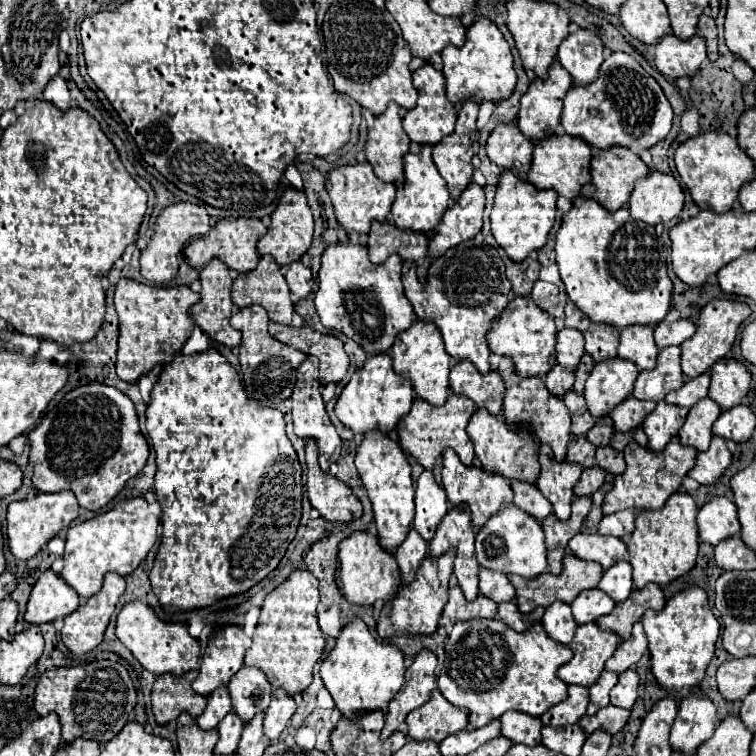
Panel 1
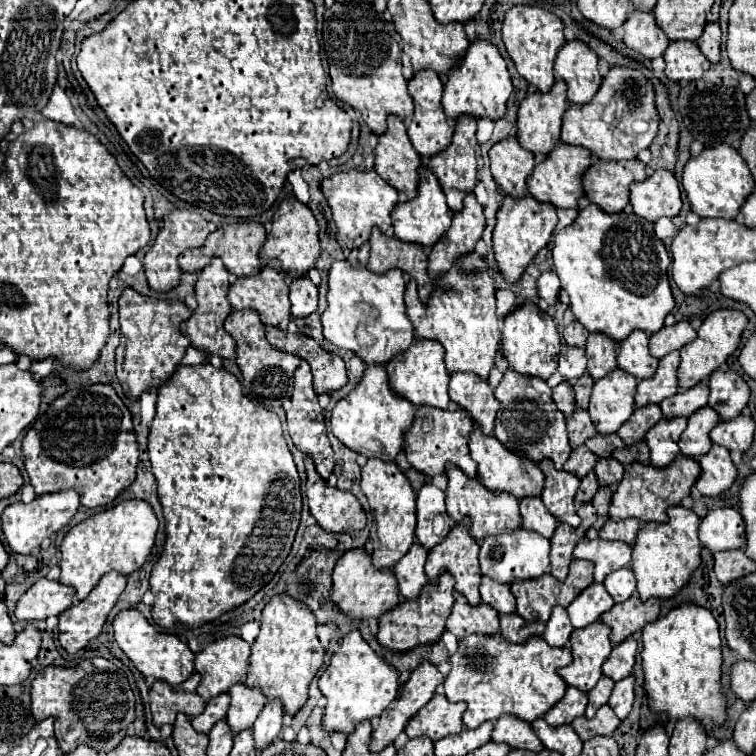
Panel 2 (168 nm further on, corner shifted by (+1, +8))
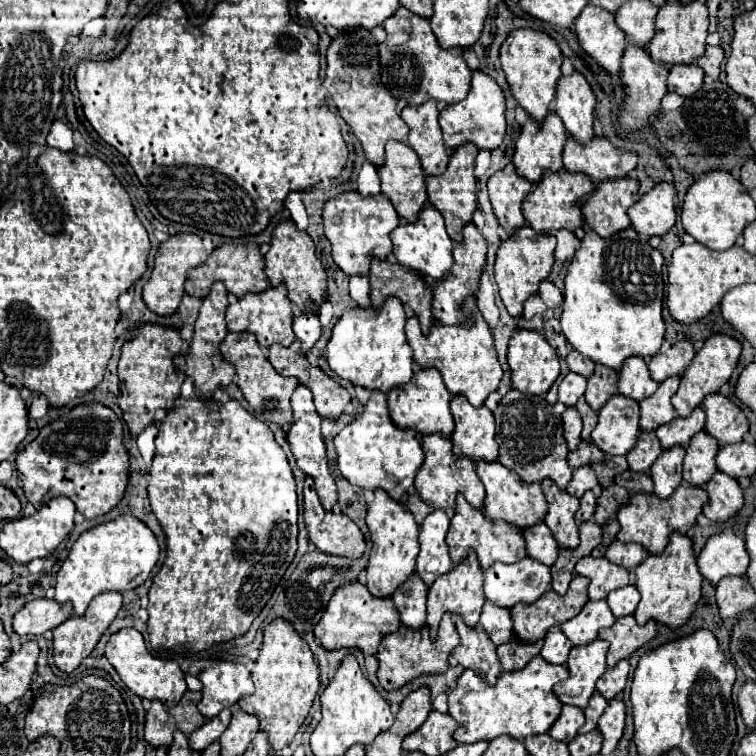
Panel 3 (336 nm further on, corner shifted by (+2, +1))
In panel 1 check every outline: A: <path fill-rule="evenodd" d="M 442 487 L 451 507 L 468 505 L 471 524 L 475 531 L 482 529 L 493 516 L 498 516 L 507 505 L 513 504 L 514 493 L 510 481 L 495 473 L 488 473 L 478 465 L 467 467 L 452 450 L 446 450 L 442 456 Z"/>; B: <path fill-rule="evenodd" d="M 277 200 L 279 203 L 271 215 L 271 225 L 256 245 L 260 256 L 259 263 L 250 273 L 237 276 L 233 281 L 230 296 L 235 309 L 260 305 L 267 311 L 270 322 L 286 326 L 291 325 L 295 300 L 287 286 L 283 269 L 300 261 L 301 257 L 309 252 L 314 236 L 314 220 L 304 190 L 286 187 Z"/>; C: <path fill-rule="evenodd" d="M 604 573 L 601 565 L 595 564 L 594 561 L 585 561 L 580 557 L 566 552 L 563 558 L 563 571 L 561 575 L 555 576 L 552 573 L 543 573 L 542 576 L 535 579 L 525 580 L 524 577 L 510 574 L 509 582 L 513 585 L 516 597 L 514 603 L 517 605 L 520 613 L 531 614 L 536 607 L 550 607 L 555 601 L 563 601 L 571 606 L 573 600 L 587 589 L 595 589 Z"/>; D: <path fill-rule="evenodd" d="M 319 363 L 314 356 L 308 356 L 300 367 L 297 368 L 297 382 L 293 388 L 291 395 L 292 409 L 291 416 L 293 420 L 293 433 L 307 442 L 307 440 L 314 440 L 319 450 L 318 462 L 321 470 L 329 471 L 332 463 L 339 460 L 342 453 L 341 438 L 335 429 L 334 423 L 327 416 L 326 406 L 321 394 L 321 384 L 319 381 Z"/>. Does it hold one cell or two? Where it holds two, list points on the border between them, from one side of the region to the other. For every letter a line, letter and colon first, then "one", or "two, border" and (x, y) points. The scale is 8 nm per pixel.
A: one
B: two, border (260, 256), (269, 255), (283, 268)
C: one
D: one

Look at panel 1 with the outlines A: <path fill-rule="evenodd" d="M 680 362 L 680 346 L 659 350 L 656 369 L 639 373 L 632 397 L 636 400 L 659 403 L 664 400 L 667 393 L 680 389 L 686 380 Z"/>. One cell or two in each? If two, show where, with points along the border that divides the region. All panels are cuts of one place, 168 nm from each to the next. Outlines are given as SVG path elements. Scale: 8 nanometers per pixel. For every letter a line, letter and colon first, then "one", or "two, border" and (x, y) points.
A: one

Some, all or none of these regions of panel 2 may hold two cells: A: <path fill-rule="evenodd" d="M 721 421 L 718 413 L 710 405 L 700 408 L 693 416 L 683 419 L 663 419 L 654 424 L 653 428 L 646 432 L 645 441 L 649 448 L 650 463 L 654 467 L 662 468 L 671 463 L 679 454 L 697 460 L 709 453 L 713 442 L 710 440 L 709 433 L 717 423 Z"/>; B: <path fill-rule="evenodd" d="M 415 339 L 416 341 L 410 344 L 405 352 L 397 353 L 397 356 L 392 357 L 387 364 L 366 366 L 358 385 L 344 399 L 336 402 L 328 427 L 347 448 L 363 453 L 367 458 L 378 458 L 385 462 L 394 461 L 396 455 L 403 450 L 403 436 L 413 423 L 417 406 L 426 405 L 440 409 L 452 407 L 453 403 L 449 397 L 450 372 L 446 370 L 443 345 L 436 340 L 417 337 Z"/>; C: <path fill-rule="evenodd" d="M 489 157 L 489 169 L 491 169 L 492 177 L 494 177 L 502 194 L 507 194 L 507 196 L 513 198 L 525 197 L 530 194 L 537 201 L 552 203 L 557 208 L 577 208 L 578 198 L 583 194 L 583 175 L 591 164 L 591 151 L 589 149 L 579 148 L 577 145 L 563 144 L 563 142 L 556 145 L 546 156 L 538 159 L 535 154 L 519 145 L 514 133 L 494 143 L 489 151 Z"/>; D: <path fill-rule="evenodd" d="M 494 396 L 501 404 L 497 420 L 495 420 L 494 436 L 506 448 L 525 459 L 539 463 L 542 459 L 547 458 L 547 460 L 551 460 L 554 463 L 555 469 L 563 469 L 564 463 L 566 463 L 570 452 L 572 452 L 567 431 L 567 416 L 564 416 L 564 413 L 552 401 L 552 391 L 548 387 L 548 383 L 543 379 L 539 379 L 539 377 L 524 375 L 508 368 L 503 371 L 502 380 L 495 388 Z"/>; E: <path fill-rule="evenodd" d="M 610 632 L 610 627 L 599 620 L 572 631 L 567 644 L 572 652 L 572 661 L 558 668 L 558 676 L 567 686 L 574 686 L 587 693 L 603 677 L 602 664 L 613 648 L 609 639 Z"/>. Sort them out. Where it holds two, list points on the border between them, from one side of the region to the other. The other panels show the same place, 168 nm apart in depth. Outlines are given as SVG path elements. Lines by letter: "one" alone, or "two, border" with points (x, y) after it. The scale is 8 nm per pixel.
A: two, border (686, 419), (685, 428), (678, 440), (678, 448), (681, 453)
B: two, border (385, 365), (384, 368), (391, 389), (416, 406)
C: two, border (538, 159), (526, 178), (527, 193)
D: one
E: one

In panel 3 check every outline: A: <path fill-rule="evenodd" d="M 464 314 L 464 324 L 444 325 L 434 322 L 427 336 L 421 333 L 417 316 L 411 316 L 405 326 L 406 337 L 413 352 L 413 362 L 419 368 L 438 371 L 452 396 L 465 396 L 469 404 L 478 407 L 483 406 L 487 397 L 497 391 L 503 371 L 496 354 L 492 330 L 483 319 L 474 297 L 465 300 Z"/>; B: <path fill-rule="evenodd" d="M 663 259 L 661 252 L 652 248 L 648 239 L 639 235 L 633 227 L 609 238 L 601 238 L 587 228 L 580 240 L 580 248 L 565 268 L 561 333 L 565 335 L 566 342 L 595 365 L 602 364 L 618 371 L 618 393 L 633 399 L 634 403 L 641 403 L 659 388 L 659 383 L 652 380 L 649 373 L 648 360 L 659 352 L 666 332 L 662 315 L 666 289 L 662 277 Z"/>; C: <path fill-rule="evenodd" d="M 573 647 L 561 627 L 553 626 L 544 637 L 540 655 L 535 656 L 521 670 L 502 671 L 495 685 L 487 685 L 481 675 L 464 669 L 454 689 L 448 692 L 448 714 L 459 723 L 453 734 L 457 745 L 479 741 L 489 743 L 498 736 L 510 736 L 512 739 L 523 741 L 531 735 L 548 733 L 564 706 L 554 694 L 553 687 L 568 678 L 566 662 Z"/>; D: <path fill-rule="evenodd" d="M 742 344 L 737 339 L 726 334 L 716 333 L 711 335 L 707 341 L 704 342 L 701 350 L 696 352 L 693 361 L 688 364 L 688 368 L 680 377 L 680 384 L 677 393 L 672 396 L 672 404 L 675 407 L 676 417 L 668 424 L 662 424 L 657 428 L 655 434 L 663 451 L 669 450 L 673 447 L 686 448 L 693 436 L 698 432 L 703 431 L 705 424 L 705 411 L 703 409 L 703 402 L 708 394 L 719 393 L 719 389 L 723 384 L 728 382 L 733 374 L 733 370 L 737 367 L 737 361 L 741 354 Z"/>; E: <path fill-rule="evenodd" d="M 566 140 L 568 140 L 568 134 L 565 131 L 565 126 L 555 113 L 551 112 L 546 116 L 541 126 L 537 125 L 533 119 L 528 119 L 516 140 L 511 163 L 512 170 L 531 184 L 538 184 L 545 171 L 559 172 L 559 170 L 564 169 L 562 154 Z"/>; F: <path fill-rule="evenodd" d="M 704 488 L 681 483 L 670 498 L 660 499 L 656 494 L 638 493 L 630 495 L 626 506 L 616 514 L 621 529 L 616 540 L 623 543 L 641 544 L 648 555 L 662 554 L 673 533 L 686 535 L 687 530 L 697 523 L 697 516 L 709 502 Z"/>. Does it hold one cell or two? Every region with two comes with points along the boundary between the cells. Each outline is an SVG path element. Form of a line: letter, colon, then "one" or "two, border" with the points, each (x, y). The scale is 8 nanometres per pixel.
A: one
B: two, border (647, 361), (639, 355), (631, 355), (622, 364), (619, 371)
C: two, border (540, 654), (550, 663), (565, 665)
D: two, border (702, 407), (697, 406), (684, 417), (676, 417)
E: one
F: one

